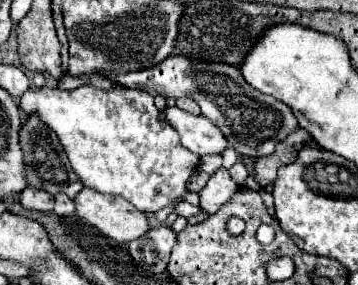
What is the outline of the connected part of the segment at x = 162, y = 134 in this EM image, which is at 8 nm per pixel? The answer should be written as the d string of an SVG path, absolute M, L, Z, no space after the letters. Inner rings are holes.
M93 85L73 91L43 87L39 91L29 89L17 103L27 115L39 113L43 123L59 135L71 167L85 187L105 195L121 195L141 213L171 205L179 217L189 219L199 211L183 197L201 157L181 145L177 131L167 121L159 123L159 109L147 91L103 91Z

